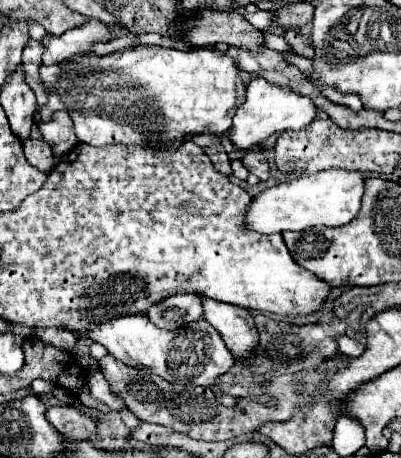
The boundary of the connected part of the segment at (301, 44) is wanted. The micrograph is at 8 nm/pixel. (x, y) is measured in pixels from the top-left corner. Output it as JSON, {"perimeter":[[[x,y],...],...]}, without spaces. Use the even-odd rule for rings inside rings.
{"perimeter":[[[293,28],[285,30],[283,32],[283,38],[285,42],[291,46],[291,50],[299,56],[305,56],[305,58],[313,58],[313,46],[311,46],[311,38],[309,36],[303,36],[299,32],[295,32]]]}

